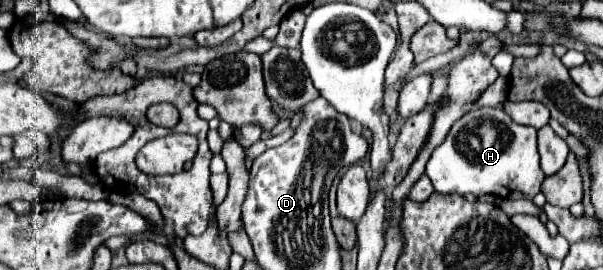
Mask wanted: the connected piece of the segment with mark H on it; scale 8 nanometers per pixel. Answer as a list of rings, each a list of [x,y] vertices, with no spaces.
[[[474,108],[464,118],[460,118],[454,128],[444,138],[444,144],[436,146],[428,164],[426,176],[432,180],[432,186],[440,194],[496,194],[502,198],[534,198],[540,192],[542,180],[546,174],[540,168],[540,156],[536,148],[536,130],[532,126],[520,126],[502,108]]]

